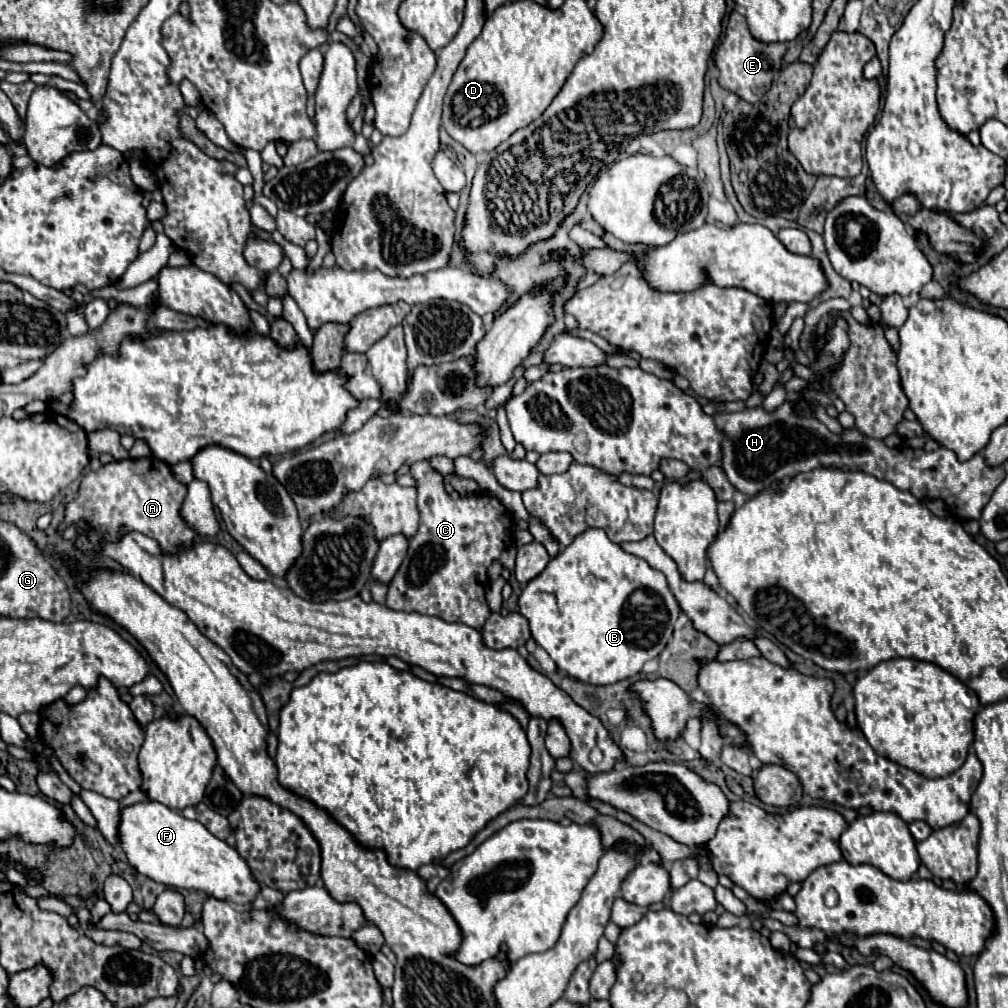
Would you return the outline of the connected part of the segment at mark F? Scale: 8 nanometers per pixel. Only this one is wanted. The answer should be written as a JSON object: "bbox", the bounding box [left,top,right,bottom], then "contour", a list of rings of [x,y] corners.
{"bbox":[118,801,260,905],"contour":[[[142,801],[120,809],[118,845],[138,873],[174,889],[204,891],[216,899],[228,897],[240,905],[252,903],[260,891],[258,881],[238,851],[214,837],[202,823],[190,821],[158,801]]]}

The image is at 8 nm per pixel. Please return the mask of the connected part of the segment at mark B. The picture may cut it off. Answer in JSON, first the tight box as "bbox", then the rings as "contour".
{"bbox":[520,527,680,685],"contour":[[[590,527],[574,537],[574,541],[550,559],[546,569],[522,589],[520,613],[528,619],[536,643],[548,651],[558,669],[590,685],[610,685],[638,675],[646,661],[660,655],[672,637],[680,607],[660,571],[612,543],[602,529]]]}

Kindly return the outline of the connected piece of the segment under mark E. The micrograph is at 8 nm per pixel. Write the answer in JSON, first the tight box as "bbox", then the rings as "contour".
{"bbox":[714,11,786,103],"contour":[[[732,11],[724,41],[720,43],[720,47],[716,49],[716,55],[714,55],[714,63],[720,69],[718,83],[720,83],[720,87],[736,93],[740,99],[756,103],[770,89],[774,77],[778,75],[784,53],[786,53],[784,43],[762,43],[762,41],[754,39],[748,31],[746,19],[738,11]]]}

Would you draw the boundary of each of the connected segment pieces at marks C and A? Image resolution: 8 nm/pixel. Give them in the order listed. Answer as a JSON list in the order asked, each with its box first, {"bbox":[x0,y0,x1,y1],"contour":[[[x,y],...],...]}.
[{"bbox":[386,461,512,631],"contour":[[[430,461],[414,463],[410,475],[418,491],[420,527],[410,539],[406,559],[388,585],[386,605],[394,611],[434,615],[482,631],[492,613],[484,597],[488,587],[486,569],[512,545],[512,513],[496,497],[484,493],[452,499],[446,493],[441,473],[430,465]]]},{"bbox":[62,457,194,553],"contour":[[[158,457],[122,459],[102,465],[98,471],[84,475],[78,497],[66,507],[62,529],[70,523],[86,519],[90,527],[102,531],[106,539],[118,539],[126,531],[140,531],[156,539],[166,553],[174,553],[178,545],[190,545],[194,531],[180,517],[180,507],[186,497],[186,485],[176,481],[170,467]]]}]

